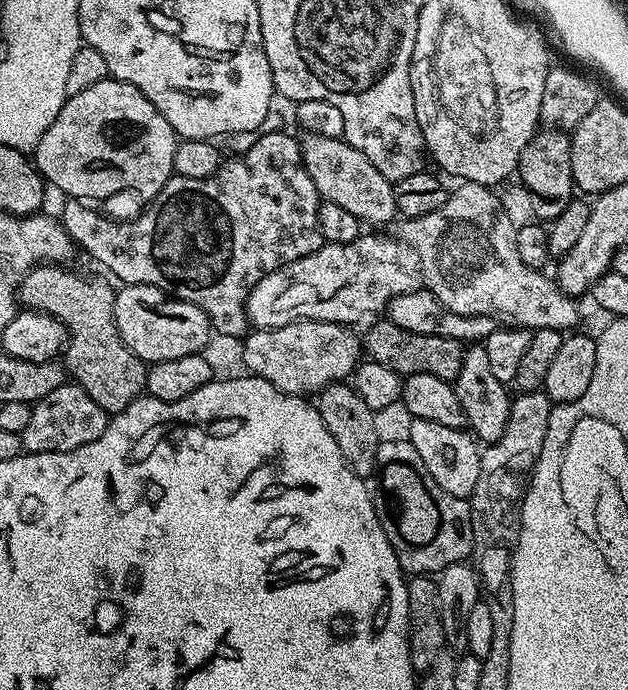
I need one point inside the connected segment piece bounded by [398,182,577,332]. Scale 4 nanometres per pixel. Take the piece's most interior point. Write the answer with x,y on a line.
467,248

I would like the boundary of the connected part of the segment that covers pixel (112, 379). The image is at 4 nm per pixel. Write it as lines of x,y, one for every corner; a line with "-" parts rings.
38,264
24,275
18,300
25,309
50,314
66,326
68,347
62,353
62,363
67,375
86,390
104,412
121,412
140,399
145,391
149,365
122,342
114,322
116,292
106,281
79,276
68,266

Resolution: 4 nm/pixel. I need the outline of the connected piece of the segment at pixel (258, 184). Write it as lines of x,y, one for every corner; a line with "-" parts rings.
284,130
275,132
264,132
257,135
254,146
250,146
250,150
246,150
239,158
228,158
221,163
213,176
206,178
182,178
173,174
166,182
166,186
162,186
162,190
152,200
147,201
145,210
141,216
136,216
133,220
128,220
125,224
115,224
112,220
107,220
104,216
99,216
95,212
95,207
85,206
81,201
72,198
67,201
61,212
58,212
59,219
62,221
64,229
68,232
73,245
82,247
88,251
88,256
92,260
97,260
102,267
108,272
113,272
120,279
121,285
125,284
153,284
155,288
160,288
173,300
184,300
187,304
198,306
204,313
208,315
208,322
212,325
217,333
222,335
232,335
234,337
243,337
249,331
248,323
248,295
252,292
252,288
262,278
266,278
266,274
270,274
276,268
282,267
284,264
294,262
298,258
308,256
312,252
318,251
322,246
322,237
320,227
318,226
318,210
322,203
320,192
314,186
314,182
310,178
310,174
306,170
306,166
300,157
300,140
297,137
287,136

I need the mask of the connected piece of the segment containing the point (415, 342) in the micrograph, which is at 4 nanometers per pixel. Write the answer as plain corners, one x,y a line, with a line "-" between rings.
380,319
377,324
370,325
368,333
363,333
362,336
362,348
369,361
381,363
401,378
414,374
434,374
434,378
456,381
462,370
465,350
465,345
461,341
430,334
414,334
410,330
402,330
402,326
398,326
390,319

